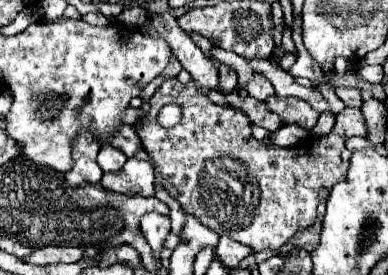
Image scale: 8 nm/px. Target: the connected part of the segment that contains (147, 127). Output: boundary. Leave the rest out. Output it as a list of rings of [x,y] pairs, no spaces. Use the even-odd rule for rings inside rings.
[[[167,78],[161,88],[151,96],[149,102],[151,110],[147,118],[141,120],[137,134],[143,142],[143,148],[147,154],[159,164],[161,168],[161,184],[163,188],[181,204],[181,208],[195,216],[201,224],[209,226],[213,232],[227,234],[233,240],[251,246],[255,252],[261,250],[279,250],[283,244],[287,244],[289,238],[293,238],[299,230],[305,230],[315,224],[317,220],[317,206],[321,202],[327,202],[327,196],[331,188],[337,182],[347,180],[347,168],[349,162],[341,160],[341,152],[345,150],[345,138],[361,136],[367,138],[365,120],[359,108],[345,108],[331,134],[317,138],[311,136],[303,146],[293,148],[275,148],[271,142],[255,140],[251,134],[251,120],[245,118],[239,110],[217,106],[207,96],[203,96],[197,88],[197,84],[191,80],[189,84],[181,84],[177,78]],[[177,104],[181,106],[181,122],[163,128],[157,122],[157,114],[163,106]]]

